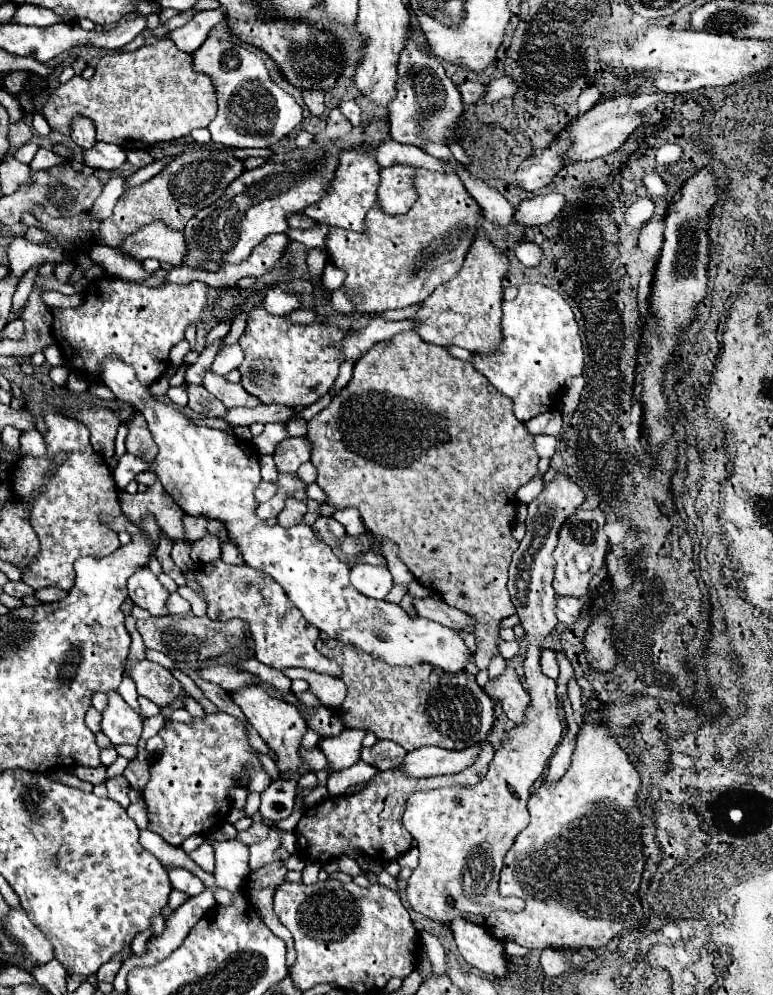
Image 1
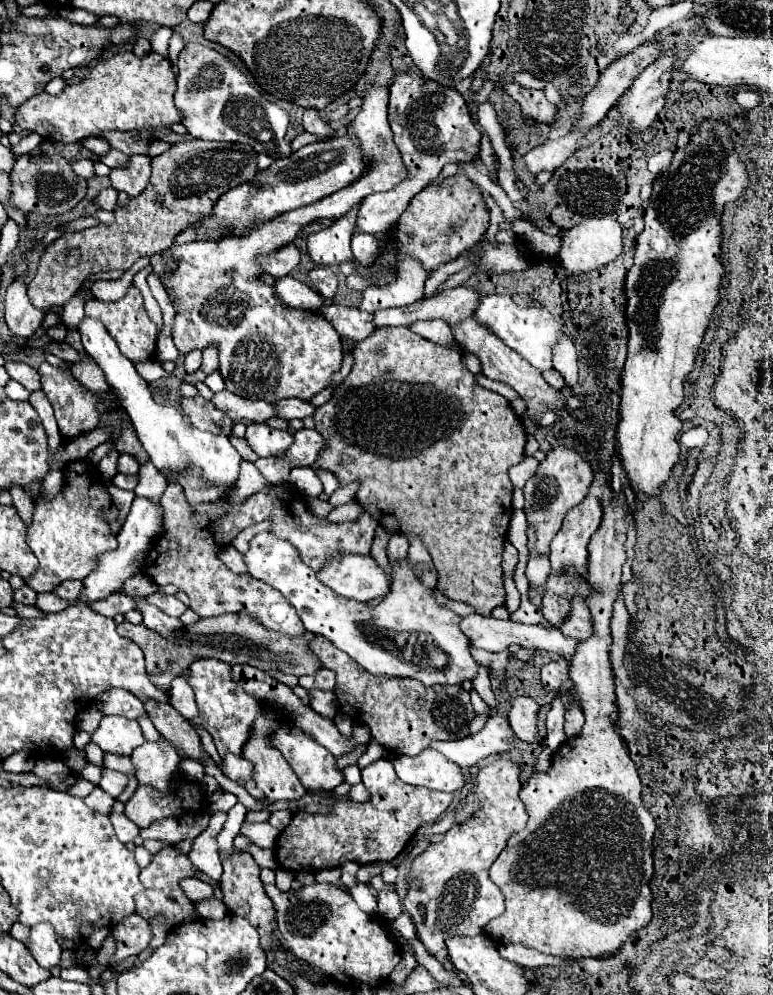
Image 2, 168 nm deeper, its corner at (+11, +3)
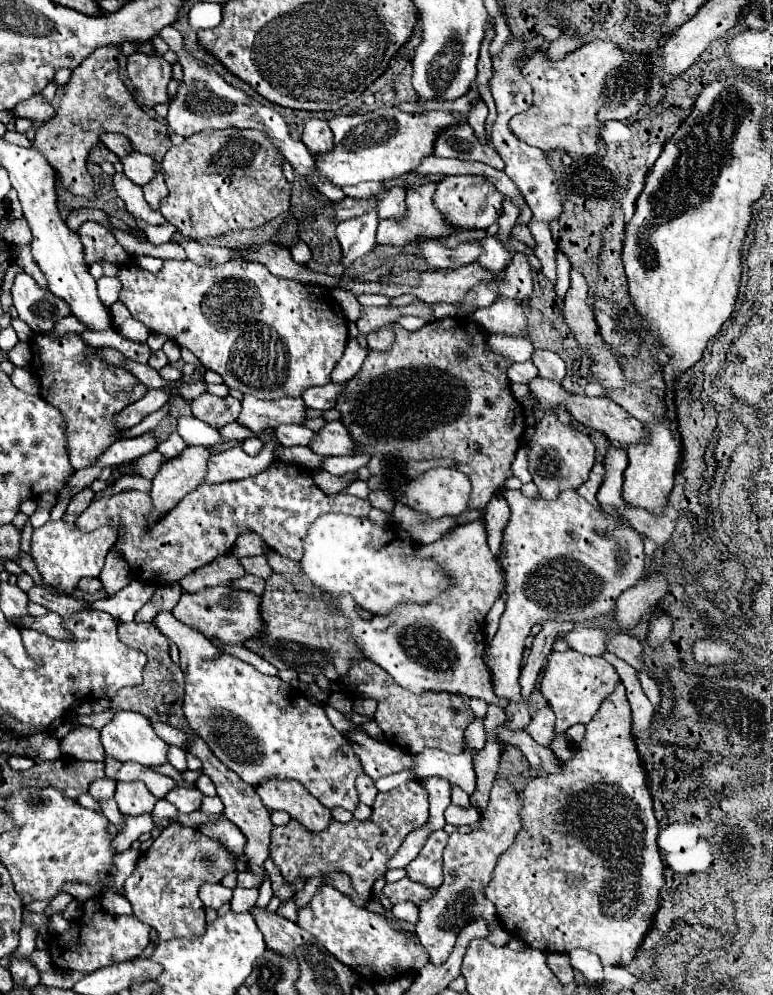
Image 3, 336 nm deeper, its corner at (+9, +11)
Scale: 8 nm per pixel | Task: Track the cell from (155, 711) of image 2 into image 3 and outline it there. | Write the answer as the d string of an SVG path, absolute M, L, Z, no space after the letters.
M185 724L181 728L183 732L187 732L187 736L191 736L191 748L189 752L195 754L201 762L203 762L203 774L207 774L215 788L217 788L217 796L223 800L225 810L223 816L227 820L231 820L247 838L245 842L245 858L247 858L247 868L261 878L261 882L265 880L265 860L269 858L269 834L273 828L273 822L269 818L269 810L263 806L263 802L259 800L255 788L243 780L239 780L239 776L235 776L235 772L231 772L227 766L219 764L219 760L215 760L215 756L211 754L211 750L207 748L207 744L203 744L203 740L199 740L199 736L195 736L195 732L191 732L191 728Z

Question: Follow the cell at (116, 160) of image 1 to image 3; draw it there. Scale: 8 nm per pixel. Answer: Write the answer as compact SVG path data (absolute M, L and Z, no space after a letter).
M131 152L131 156L125 156L121 160L121 164L123 164L125 176L129 176L133 180L133 184L137 184L137 186L145 186L155 178L155 166L153 166L151 156Z

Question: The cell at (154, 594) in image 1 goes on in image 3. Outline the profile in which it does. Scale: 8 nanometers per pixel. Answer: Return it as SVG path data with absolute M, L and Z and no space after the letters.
M169 612L157 614L153 624L179 646L181 654L181 670L185 674L185 700L183 712L187 718L189 728L209 746L209 750L229 768L233 770L243 782L259 786L267 780L297 780L301 782L325 808L345 808L353 812L359 806L359 794L355 780L363 774L361 760L349 746L347 738L333 728L329 722L325 708L321 704L313 704L307 696L289 684L283 684L277 676L265 676L251 664L241 662L235 656L217 656L219 652L205 636L179 624L173 620Z

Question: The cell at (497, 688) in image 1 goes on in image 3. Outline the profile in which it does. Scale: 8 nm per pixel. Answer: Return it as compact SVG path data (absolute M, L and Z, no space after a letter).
M549 706L539 708L533 712L533 718L529 722L529 726L525 728L525 732L541 746L551 746L553 738L555 738L555 714L551 712Z

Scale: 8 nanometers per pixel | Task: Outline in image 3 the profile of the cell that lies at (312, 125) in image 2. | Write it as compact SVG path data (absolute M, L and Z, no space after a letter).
M309 120L305 124L305 132L303 132L303 144L309 148L309 152L313 156L325 154L333 150L333 132L327 124L327 120Z

